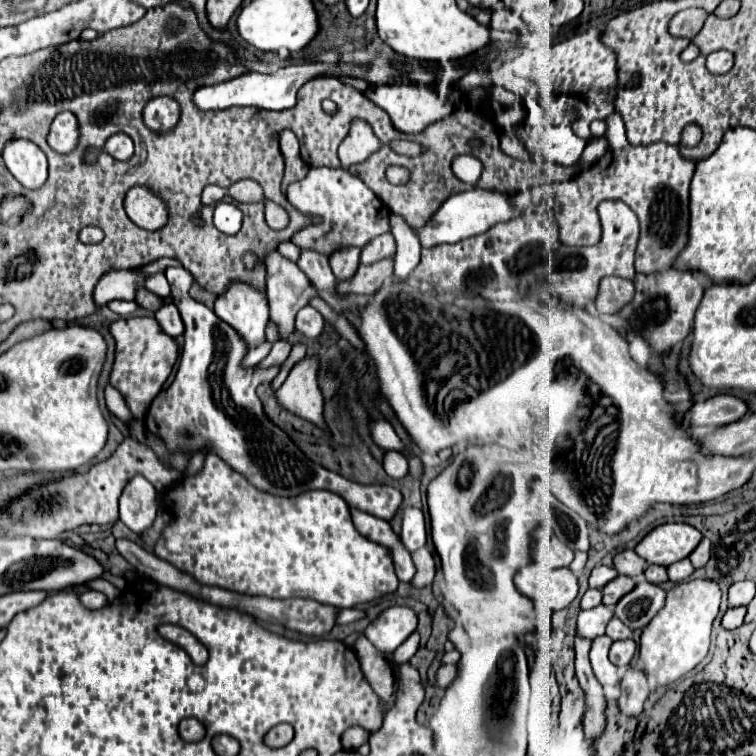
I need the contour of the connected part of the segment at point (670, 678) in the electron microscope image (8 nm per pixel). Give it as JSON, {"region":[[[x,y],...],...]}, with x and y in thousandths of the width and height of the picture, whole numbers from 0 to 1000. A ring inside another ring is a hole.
{"region":[[[911,767],[898,770],[882,783],[880,802],[869,810],[869,815],[851,831],[845,870],[848,884],[856,894],[869,905],[888,905],[911,886],[917,886],[938,860],[940,823],[948,817],[954,799],[954,778],[943,772],[943,767]]]}

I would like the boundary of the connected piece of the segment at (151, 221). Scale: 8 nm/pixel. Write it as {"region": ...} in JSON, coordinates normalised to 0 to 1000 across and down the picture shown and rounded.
{"region":[[[173,249],[165,262],[165,278],[168,286],[192,304],[210,304],[221,294],[218,267],[197,249]]]}

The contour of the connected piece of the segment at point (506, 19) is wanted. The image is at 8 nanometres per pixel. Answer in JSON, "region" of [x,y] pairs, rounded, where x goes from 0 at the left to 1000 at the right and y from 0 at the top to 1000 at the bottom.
{"region":[[[660,13],[660,16],[652,16],[652,24],[649,24],[649,37],[655,40],[665,40],[665,42],[689,42],[692,37],[692,29],[679,21],[673,13]]]}

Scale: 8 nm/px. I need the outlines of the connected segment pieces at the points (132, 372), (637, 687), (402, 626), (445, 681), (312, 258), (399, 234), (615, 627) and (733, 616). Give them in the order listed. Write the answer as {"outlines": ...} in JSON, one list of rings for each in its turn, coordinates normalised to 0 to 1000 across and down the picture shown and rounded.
{"outlines":[[[[202,418],[152,423],[144,429],[144,439],[152,447],[152,479],[144,505],[163,521],[173,548],[187,556],[200,529],[210,521],[218,503],[224,500],[231,479],[237,476],[237,458],[231,447],[216,439],[216,434]]],[[[832,881],[824,899],[821,899],[821,921],[819,921],[819,939],[829,947],[845,947],[851,942],[851,931],[858,921],[856,894],[848,884]]],[[[520,802],[485,828],[483,841],[499,860],[520,864],[549,831],[552,812],[538,802]]],[[[604,878],[583,881],[578,889],[578,907],[591,910],[597,905],[597,899],[602,899],[602,894],[604,894]]],[[[401,333],[396,336],[393,352],[409,365],[409,370],[417,376],[417,381],[422,384],[425,394],[446,413],[451,415],[451,402],[448,394],[443,389],[443,365],[438,360],[435,344],[433,339],[427,339],[425,333]]],[[[517,280],[517,310],[525,317],[522,336],[522,368],[536,370],[541,360],[554,349],[554,317],[549,317],[549,304],[533,294],[533,286],[522,286]]],[[[813,815],[806,828],[803,828],[803,839],[811,844],[811,847],[827,847],[827,844],[835,844],[837,833],[832,833],[829,828],[824,828],[824,823]]],[[[964,804],[954,820],[954,828],[959,833],[970,833],[970,831],[978,831],[983,825],[983,817],[985,817],[985,804]]]]}

